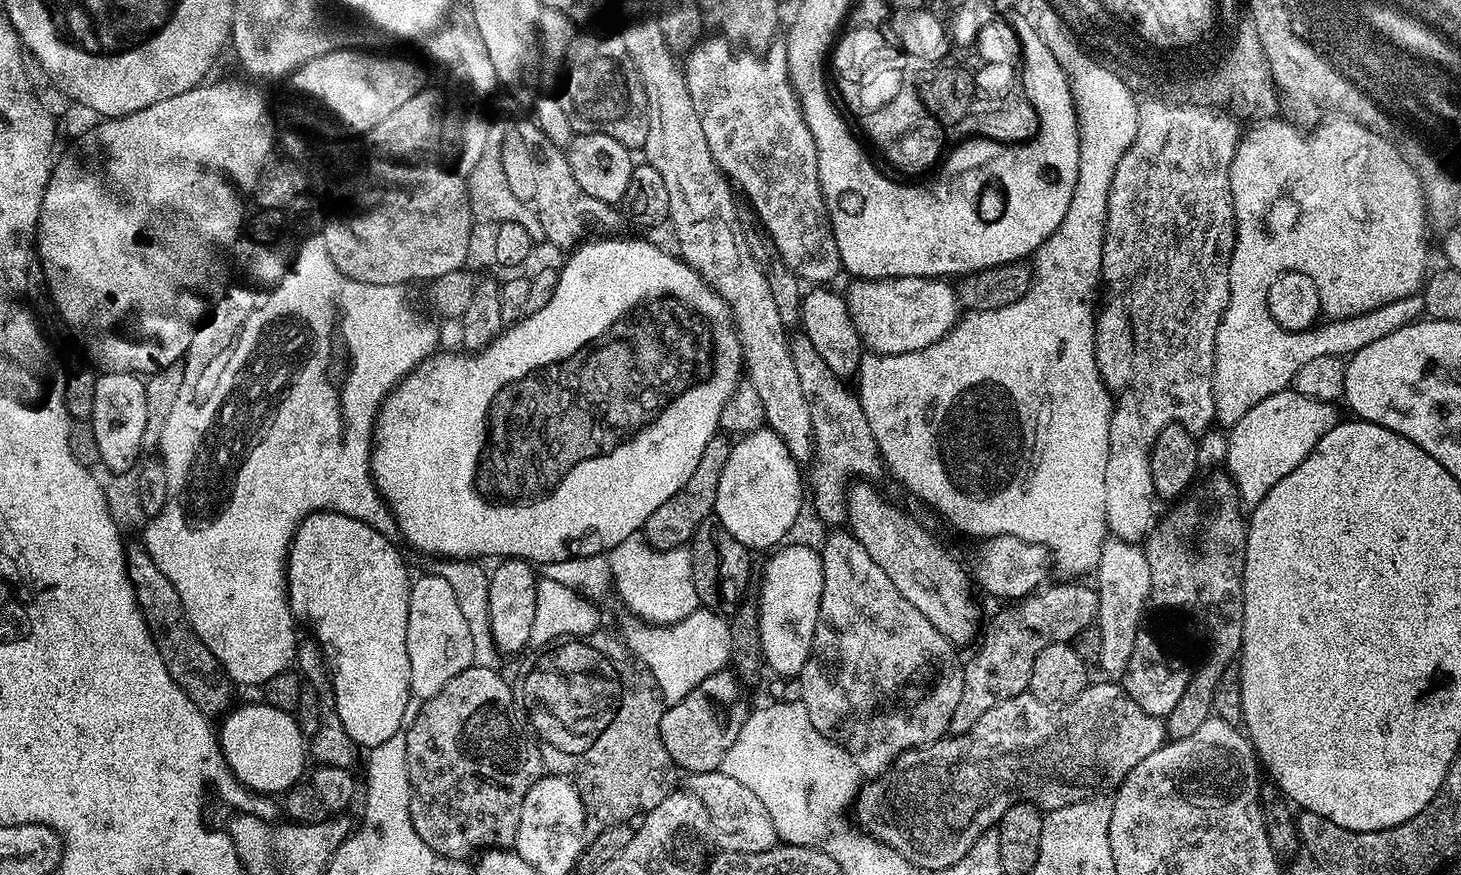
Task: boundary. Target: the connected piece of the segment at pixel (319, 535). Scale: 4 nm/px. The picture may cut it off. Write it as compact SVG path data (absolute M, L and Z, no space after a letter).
M325 510L300 523L288 552L288 604L293 617L305 620L327 649L339 719L367 746L386 742L401 731L412 687L406 646L410 579L392 543L353 516Z

